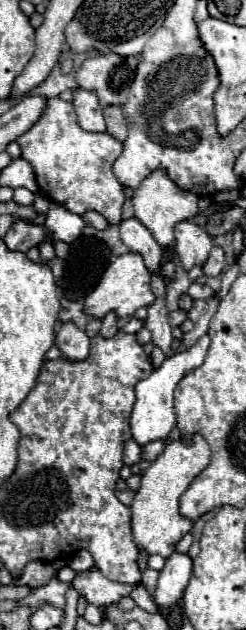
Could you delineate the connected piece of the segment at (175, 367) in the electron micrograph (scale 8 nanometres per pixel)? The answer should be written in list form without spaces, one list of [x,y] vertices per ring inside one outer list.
[[[202,336],[192,348],[188,348],[186,352],[180,352],[176,356],[172,356],[170,360],[164,360],[162,366],[158,370],[154,370],[148,378],[140,380],[134,388],[136,392],[136,402],[134,402],[134,410],[130,416],[130,428],[132,428],[132,438],[144,446],[150,440],[166,440],[166,436],[170,434],[170,430],[176,424],[176,410],[174,410],[174,390],[178,386],[178,382],[188,376],[190,372],[194,372],[206,358],[210,346],[210,336]]]

